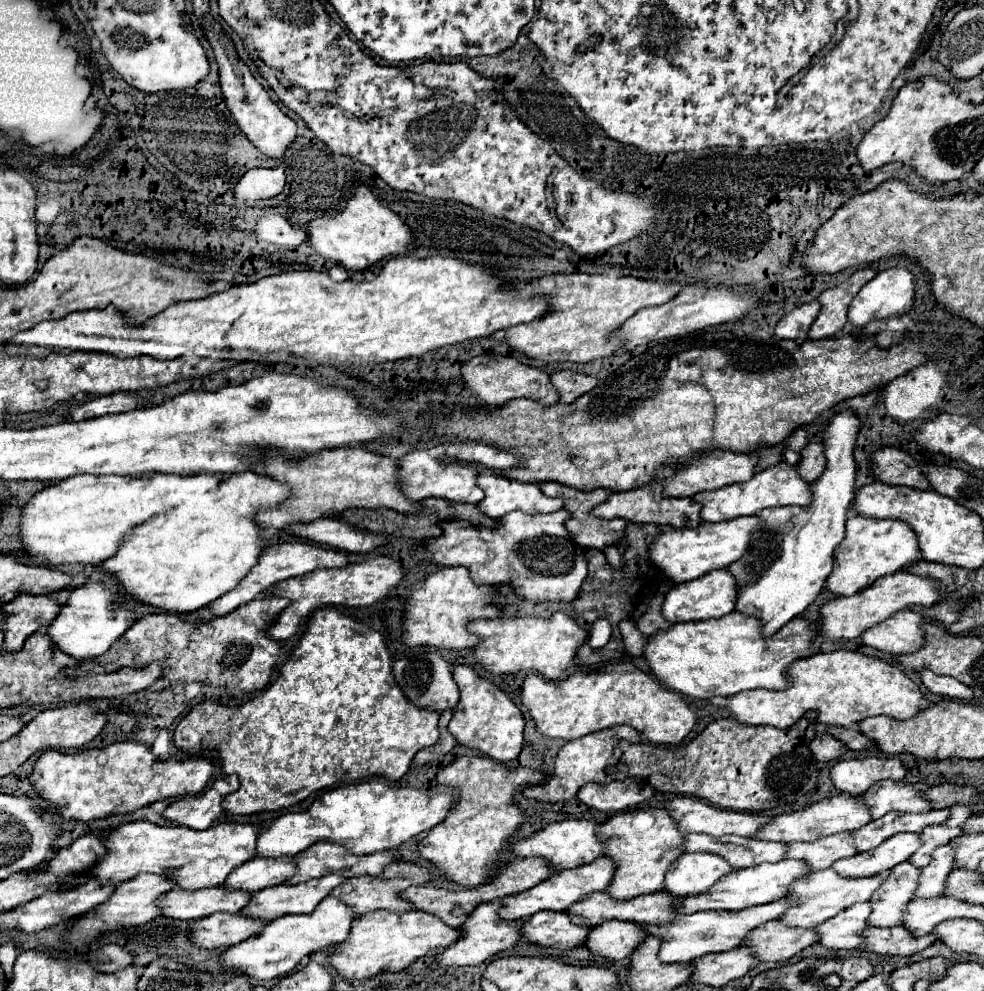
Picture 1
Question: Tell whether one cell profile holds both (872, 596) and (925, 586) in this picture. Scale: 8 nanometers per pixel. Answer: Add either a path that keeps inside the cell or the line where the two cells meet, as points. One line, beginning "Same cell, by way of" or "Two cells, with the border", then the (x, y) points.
Same cell, by way of (903, 598)

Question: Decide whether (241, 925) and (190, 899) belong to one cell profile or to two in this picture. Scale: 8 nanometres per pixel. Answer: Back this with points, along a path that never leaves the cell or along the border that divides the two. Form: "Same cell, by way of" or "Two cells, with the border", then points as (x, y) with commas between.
Two cells, with the border (191, 921), (196, 921), (200, 918), (211, 916), (216, 912), (241, 912)

